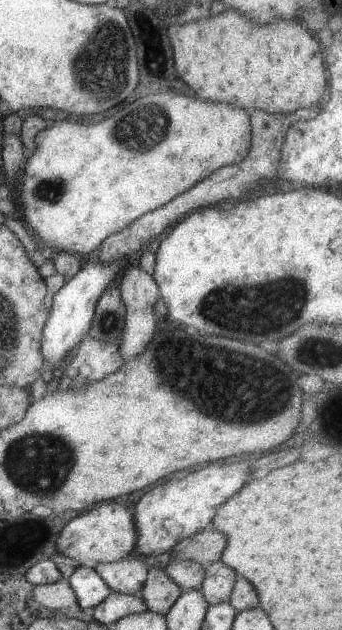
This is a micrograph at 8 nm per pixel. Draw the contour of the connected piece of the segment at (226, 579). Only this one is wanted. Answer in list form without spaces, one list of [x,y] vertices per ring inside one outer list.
[[[221,560],[209,564],[204,568],[203,579],[199,588],[207,605],[215,605],[228,601],[238,576]]]

